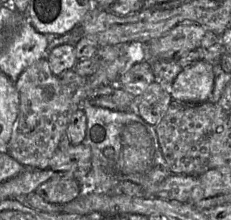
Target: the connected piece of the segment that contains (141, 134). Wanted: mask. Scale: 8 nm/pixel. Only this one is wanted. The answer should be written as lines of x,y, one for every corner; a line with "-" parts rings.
85,100
81,105
87,118
86,136
82,144
91,149
91,170
78,179
80,195
106,193
118,182
129,181
143,189
152,188
169,175
171,171
161,152
155,127
145,122
136,110
119,112
98,107

